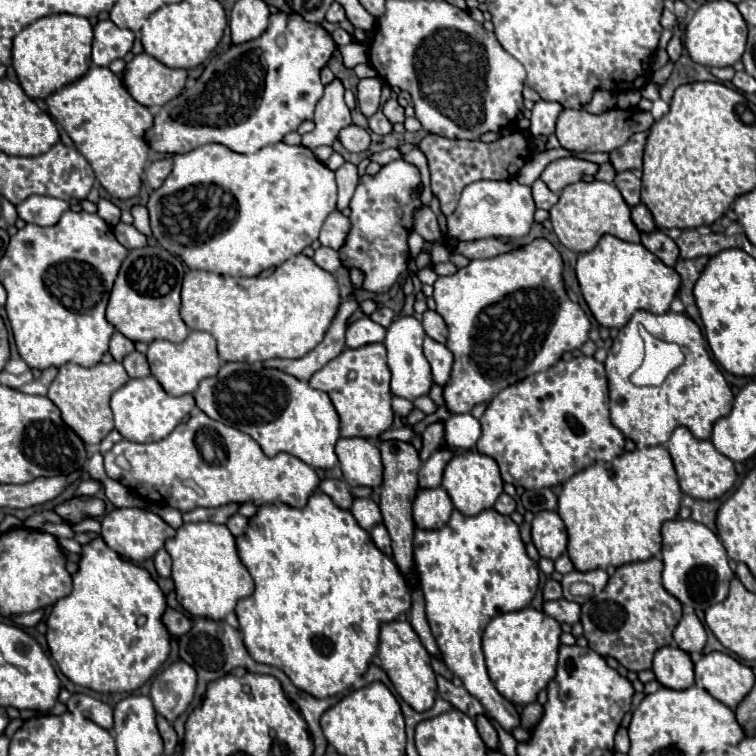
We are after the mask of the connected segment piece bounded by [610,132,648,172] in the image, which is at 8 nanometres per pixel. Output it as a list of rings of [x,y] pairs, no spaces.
[[[646,132],[634,134],[622,148],[612,152],[612,164],[618,172],[622,170],[634,170],[642,168],[642,154],[644,154],[644,144],[646,144]]]

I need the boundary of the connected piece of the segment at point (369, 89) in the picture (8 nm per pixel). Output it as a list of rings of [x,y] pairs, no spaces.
[[[364,78],[358,84],[356,92],[360,112],[370,118],[374,112],[380,110],[380,78]]]

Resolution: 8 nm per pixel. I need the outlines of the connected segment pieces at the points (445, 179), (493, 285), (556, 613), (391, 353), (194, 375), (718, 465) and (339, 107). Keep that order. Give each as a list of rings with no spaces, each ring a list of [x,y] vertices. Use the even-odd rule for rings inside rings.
[[[512,132],[502,136],[492,144],[484,144],[482,140],[448,140],[436,134],[428,134],[418,148],[426,154],[430,174],[432,174],[432,192],[440,198],[444,216],[450,216],[458,204],[460,192],[464,186],[476,180],[508,180],[518,174],[518,170],[526,164],[530,156],[530,134],[528,132]]]
[[[536,238],[530,244],[514,248],[514,252],[504,252],[490,260],[470,260],[468,266],[458,268],[452,276],[440,276],[434,282],[436,312],[448,326],[446,348],[454,354],[450,380],[442,388],[444,406],[452,414],[466,414],[476,404],[488,404],[506,386],[554,366],[566,350],[576,350],[588,340],[590,320],[568,298],[562,270],[564,262],[560,252],[546,238]]]
[[[564,598],[554,600],[554,602],[544,602],[544,612],[552,616],[558,622],[574,624],[580,620],[580,606],[576,602],[568,602]]]
[[[414,316],[396,318],[390,324],[388,332],[386,332],[384,346],[388,350],[388,368],[390,368],[390,374],[392,374],[390,388],[392,388],[392,392],[396,396],[402,396],[406,400],[414,400],[418,396],[426,396],[430,392],[430,388],[434,386],[430,364],[428,364],[428,360],[422,354],[424,336],[426,336],[426,332],[424,332],[422,324]]]
[[[188,328],[188,338],[180,344],[172,344],[168,340],[154,340],[148,346],[146,352],[152,376],[160,382],[166,394],[170,396],[182,396],[182,394],[192,394],[200,380],[216,376],[220,370],[220,358],[216,352],[216,340],[204,332],[204,330],[190,330]]]
[[[678,426],[670,440],[668,440],[668,452],[672,456],[674,468],[678,472],[678,480],[680,480],[680,488],[684,494],[688,494],[690,498],[696,500],[716,500],[722,494],[726,494],[734,482],[736,482],[736,470],[730,458],[722,456],[714,444],[710,440],[698,440],[690,434],[688,428]]]
[[[334,78],[330,84],[324,86],[324,96],[316,104],[314,122],[316,128],[310,134],[302,136],[302,144],[310,150],[324,144],[330,146],[338,138],[338,132],[344,126],[352,124],[350,110],[344,104],[344,86],[338,78]]]

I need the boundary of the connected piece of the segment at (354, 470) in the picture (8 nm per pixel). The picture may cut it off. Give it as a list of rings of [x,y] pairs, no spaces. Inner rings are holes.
[[[340,438],[336,442],[336,456],[344,480],[350,486],[378,488],[382,484],[380,450],[366,438]]]

